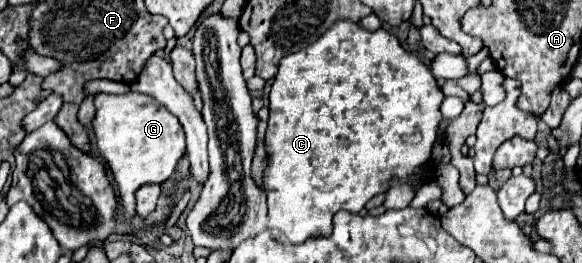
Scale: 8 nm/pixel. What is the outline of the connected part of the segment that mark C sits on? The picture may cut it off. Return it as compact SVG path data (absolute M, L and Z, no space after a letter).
M338 20L338 24L334 24L334 28L330 28L330 32L326 32L320 40L310 44L310 48L304 48L302 52L284 56L280 60L280 70L278 70L278 74L272 82L272 90L270 90L270 120L268 120L268 130L266 130L266 150L268 150L270 162L264 172L262 188L268 196L268 226L282 232L292 244L302 244L308 238L316 238L318 234L330 234L332 216L338 210L348 210L352 214L358 214L372 196L388 190L390 180L394 176L402 182L410 180L414 170L430 160L432 144L436 140L438 124L442 120L442 114L440 114L442 100L444 100L444 94L442 94L440 86L436 84L430 68L416 54L404 50L394 34L390 34L382 28L378 32L368 32L366 28L362 28L350 20Z

